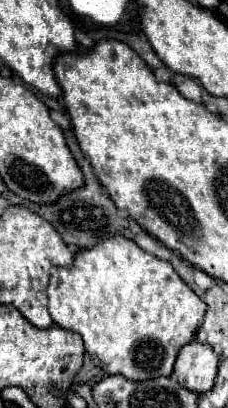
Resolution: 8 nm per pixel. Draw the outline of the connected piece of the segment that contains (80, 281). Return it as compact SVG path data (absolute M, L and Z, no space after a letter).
M119 234L103 238L91 248L79 250L73 266L53 266L47 300L53 322L61 328L79 332L87 354L99 360L103 372L123 374L133 382L169 376L173 372L177 352L195 336L207 310L207 304L177 276L169 262L147 254L133 240Z

